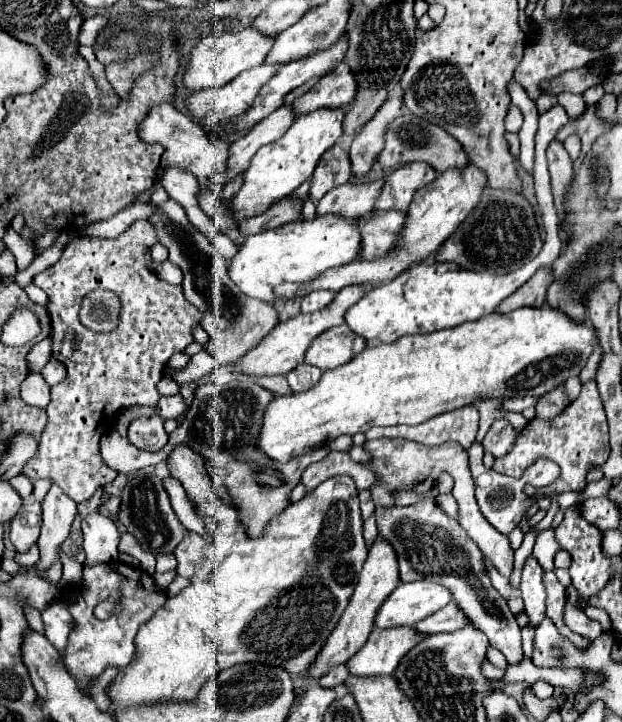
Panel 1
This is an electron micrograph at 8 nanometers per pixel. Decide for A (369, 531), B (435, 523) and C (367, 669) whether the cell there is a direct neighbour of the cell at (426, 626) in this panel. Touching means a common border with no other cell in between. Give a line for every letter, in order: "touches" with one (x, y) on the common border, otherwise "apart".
A: apart
B: touches (460, 608)
C: touches (418, 631)

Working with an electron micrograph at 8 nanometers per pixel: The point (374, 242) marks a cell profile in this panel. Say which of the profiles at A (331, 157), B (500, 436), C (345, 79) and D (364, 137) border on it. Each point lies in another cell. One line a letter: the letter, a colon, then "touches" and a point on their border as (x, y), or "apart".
A: apart
B: apart
C: apart
D: apart

